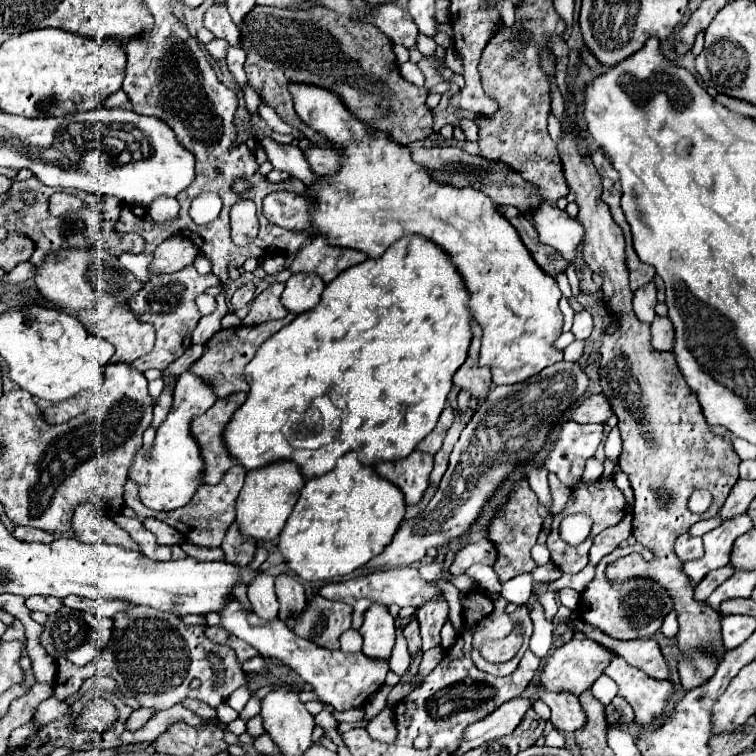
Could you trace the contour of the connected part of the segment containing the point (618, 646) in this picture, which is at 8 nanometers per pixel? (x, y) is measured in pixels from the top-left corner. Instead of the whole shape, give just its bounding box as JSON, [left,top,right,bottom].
[568,617,668,679]

